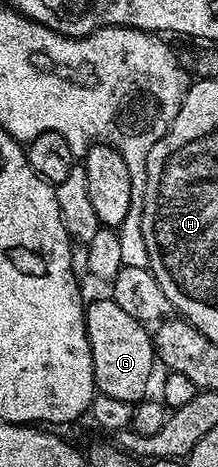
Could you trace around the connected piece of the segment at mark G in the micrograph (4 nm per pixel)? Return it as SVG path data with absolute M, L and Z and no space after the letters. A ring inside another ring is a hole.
M111 298L94 300L91 304L89 301L85 309L86 333L92 350L95 389L108 398L141 401L147 395L146 387L150 384L154 364L156 368L154 341L147 325L132 318Z

